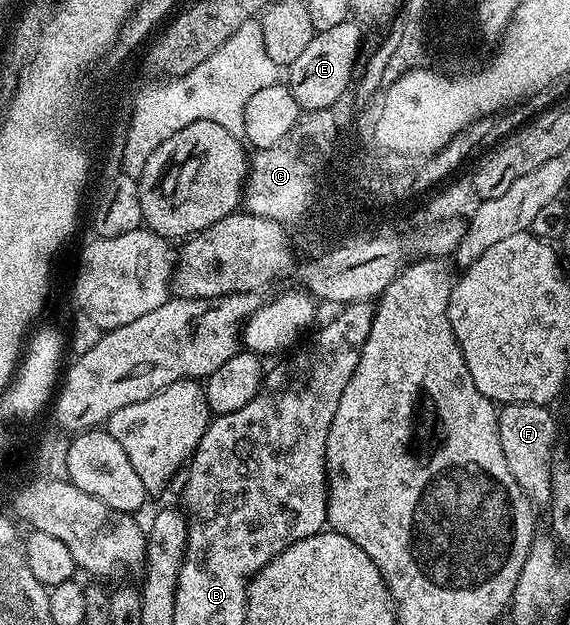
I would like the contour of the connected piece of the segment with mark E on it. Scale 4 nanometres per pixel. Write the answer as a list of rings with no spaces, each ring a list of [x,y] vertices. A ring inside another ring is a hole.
[[[354,18],[337,22],[337,26],[329,30],[316,32],[313,42],[309,42],[309,46],[305,46],[305,50],[297,58],[293,58],[291,64],[286,65],[285,83],[303,112],[334,109],[335,103],[346,94],[347,87],[352,87],[351,75],[355,72],[355,59],[358,58],[359,47],[363,44],[363,31],[365,31],[364,25]]]

